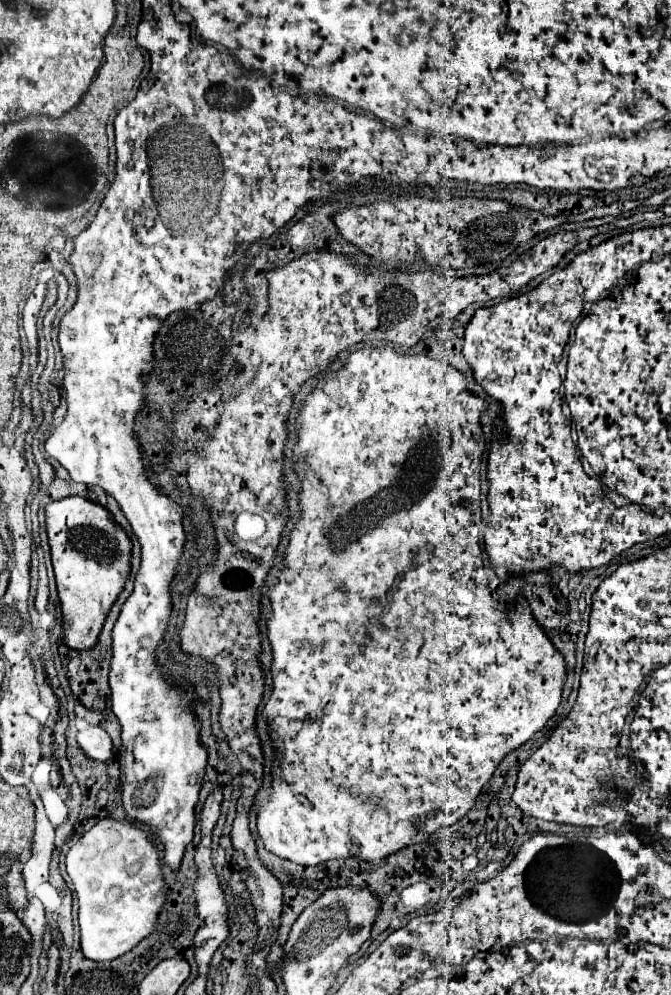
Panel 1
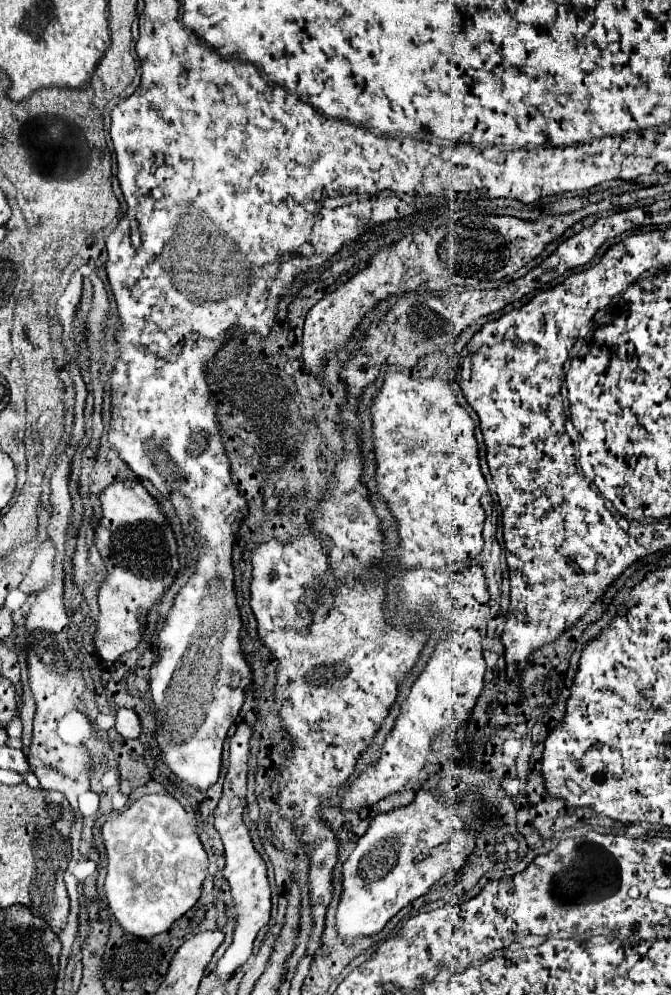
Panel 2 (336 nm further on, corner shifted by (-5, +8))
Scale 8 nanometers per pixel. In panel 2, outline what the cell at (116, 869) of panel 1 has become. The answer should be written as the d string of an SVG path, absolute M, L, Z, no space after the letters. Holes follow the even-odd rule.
M144 795L102 825L108 855L106 901L126 933L152 937L166 931L200 897L208 855L184 807L172 795Z

